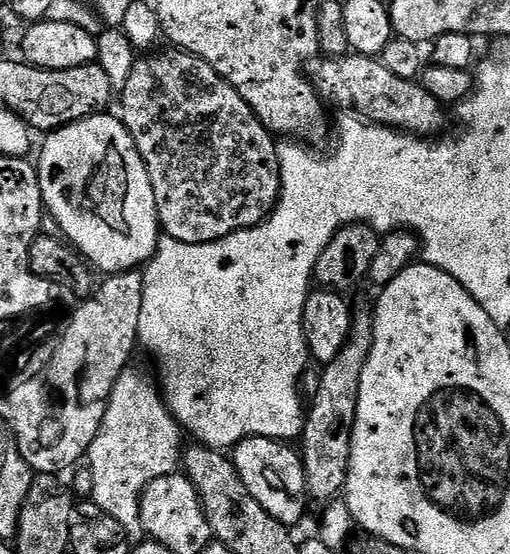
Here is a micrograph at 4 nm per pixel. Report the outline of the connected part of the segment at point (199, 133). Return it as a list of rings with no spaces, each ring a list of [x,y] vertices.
[[[192,53],[144,55],[122,89],[124,126],[132,133],[156,195],[160,228],[182,243],[220,241],[240,229],[261,225],[280,201],[280,150],[277,138],[258,119],[246,99],[214,67]]]

